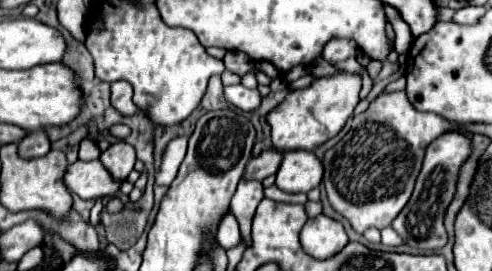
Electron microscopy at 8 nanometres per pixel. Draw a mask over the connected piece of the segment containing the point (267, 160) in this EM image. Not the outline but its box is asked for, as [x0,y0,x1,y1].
[244,150,282,180]

